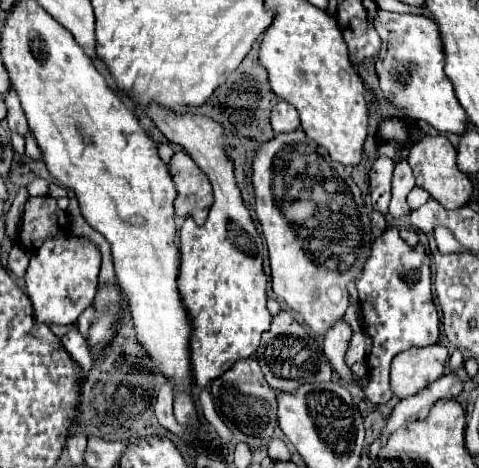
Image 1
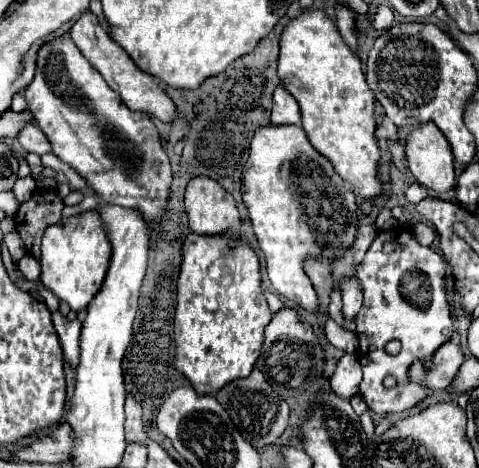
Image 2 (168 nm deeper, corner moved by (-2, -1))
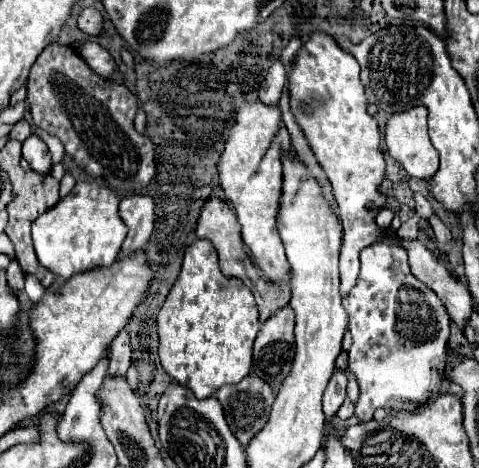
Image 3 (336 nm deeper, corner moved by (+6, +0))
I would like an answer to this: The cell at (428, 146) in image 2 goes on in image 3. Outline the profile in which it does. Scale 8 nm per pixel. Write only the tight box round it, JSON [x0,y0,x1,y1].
[384,106,438,180]

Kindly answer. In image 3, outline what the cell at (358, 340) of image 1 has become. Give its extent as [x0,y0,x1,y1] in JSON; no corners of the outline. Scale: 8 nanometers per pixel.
[324,370,346,424]

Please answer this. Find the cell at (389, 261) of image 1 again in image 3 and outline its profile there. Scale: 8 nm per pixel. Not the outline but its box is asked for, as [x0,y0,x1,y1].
[342,242,450,422]

